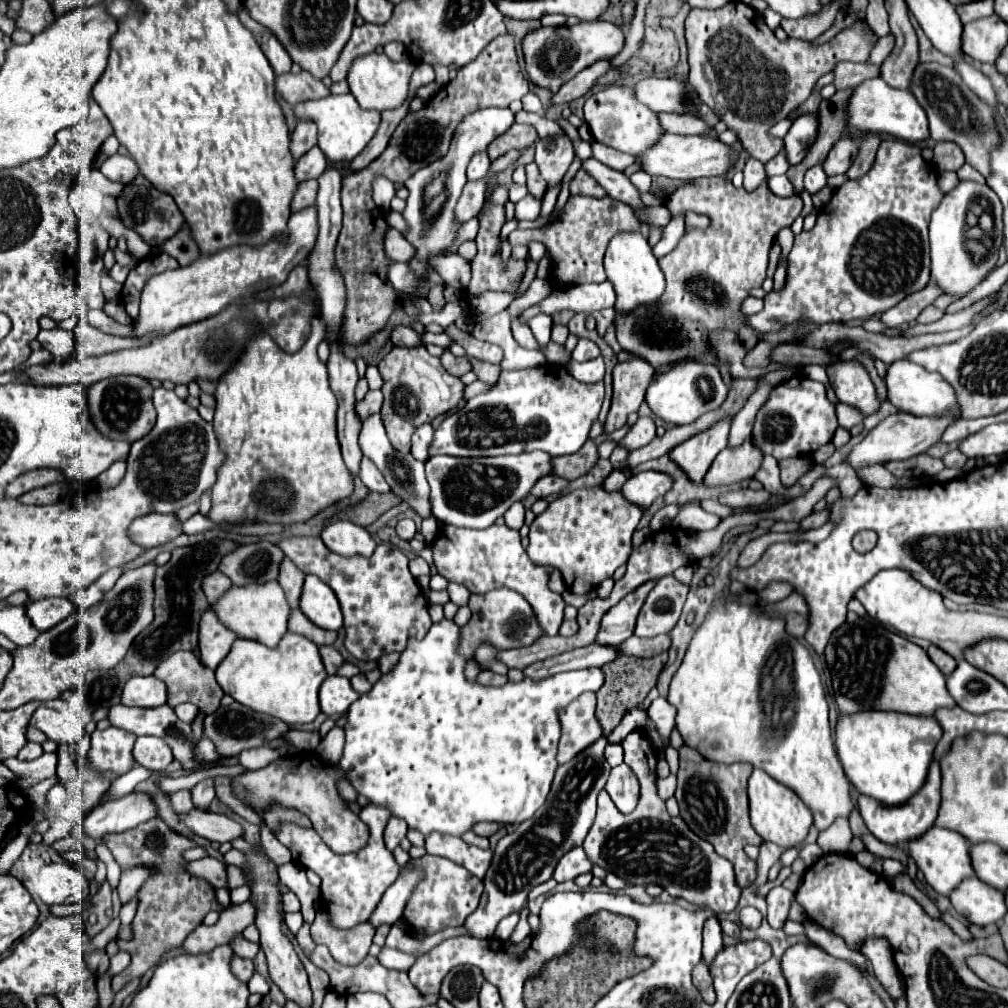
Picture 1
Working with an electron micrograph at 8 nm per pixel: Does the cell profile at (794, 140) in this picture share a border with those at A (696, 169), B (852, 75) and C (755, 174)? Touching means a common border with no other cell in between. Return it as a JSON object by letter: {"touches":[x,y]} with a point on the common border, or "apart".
{"A":"apart","B":"apart","C":"apart"}

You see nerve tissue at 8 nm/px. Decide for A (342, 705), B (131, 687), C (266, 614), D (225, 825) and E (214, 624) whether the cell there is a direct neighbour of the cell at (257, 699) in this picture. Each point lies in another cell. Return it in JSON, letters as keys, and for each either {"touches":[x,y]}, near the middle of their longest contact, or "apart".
{"A":{"touches":[318,693]},"B":"apart","C":{"touches":[262,642]},"D":"apart","E":{"touches":[227,653]}}

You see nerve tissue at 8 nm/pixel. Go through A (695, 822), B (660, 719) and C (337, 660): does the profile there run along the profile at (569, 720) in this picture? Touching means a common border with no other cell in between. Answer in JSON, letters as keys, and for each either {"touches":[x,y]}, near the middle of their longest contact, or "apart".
{"A":"apart","B":"apart","C":"apart"}

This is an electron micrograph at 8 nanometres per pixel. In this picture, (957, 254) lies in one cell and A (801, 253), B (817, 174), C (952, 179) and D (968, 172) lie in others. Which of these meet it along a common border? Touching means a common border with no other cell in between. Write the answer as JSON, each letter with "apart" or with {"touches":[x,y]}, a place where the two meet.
{"A":{"touches":[928,236]},"B":"apart","C":{"touches":[952,188]},"D":{"touches":[973,180]}}

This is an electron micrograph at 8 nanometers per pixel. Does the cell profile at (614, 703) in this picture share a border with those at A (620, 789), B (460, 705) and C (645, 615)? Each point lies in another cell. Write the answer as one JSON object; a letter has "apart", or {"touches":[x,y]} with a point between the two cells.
{"A":"apart","B":{"touches":[603,681]},"C":"apart"}

